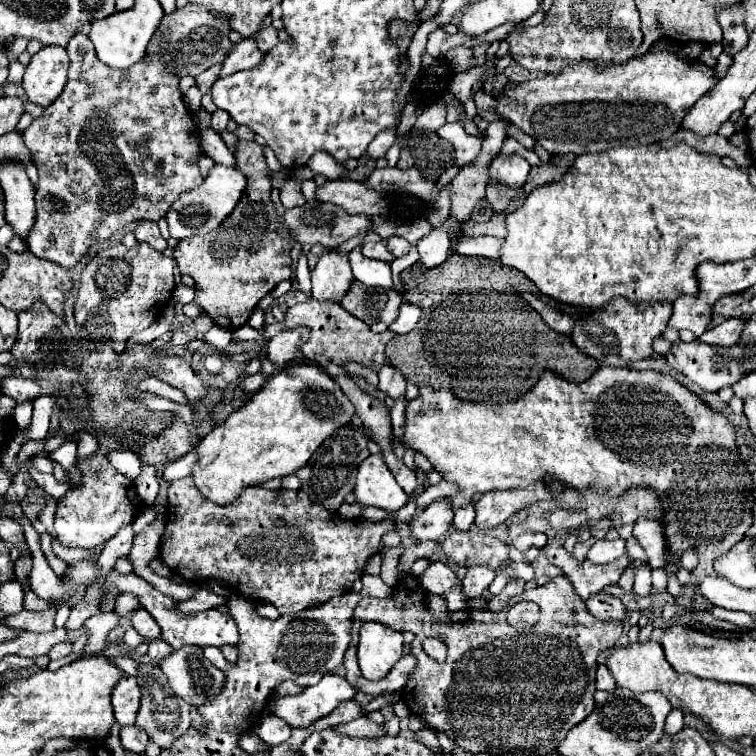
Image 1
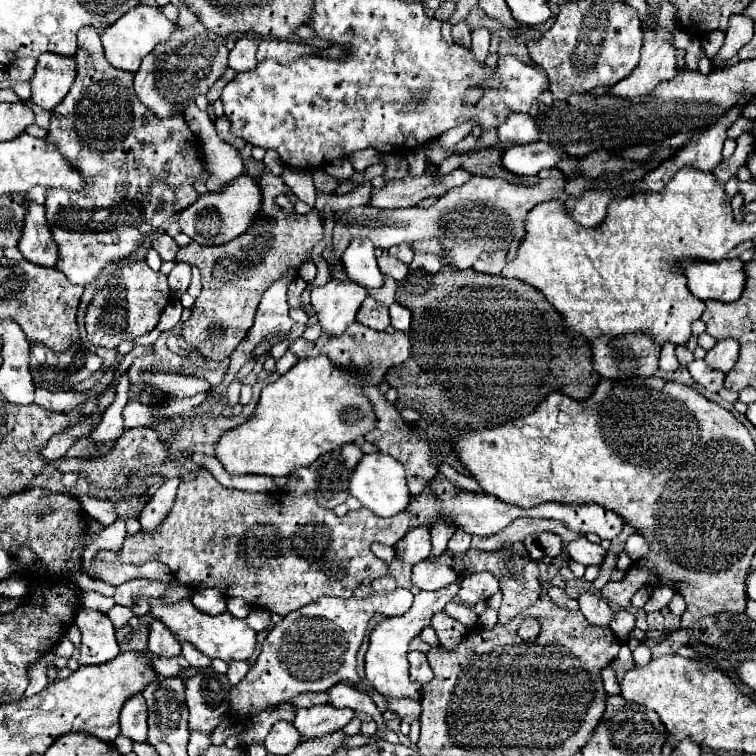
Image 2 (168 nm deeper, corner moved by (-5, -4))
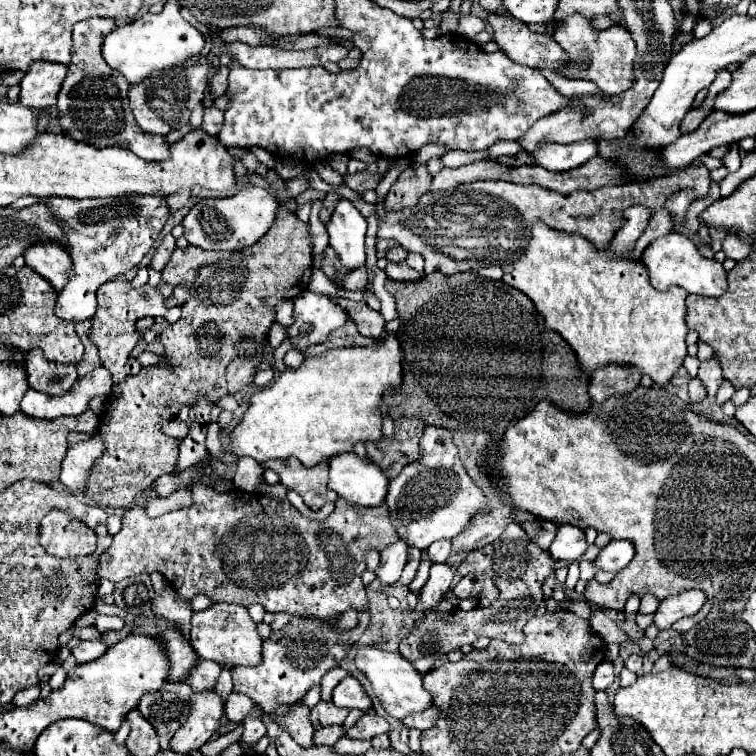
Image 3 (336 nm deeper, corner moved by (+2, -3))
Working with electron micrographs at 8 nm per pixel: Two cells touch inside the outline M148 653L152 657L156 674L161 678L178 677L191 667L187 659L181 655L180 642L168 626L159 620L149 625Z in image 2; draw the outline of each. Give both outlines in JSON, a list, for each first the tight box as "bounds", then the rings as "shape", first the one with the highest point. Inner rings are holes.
[{"bounds":[148,620,181,658],"shape":[[[155,620],[149,625],[148,653],[151,657],[165,658],[181,654],[180,642],[162,621]]]},{"bounds":[152,654,190,678],"shape":[[[181,654],[176,657],[152,657],[152,664],[156,674],[161,678],[178,677],[183,671],[190,668],[187,659]]]}]

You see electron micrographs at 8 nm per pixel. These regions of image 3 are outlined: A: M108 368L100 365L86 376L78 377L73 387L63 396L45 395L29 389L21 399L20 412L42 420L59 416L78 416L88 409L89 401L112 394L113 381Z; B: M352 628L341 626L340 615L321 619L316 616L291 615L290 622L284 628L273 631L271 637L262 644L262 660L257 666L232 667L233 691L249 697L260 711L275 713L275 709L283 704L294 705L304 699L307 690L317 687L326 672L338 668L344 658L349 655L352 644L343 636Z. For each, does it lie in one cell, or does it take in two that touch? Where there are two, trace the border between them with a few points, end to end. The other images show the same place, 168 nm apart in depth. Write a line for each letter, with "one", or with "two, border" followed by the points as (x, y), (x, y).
A: one
B: one

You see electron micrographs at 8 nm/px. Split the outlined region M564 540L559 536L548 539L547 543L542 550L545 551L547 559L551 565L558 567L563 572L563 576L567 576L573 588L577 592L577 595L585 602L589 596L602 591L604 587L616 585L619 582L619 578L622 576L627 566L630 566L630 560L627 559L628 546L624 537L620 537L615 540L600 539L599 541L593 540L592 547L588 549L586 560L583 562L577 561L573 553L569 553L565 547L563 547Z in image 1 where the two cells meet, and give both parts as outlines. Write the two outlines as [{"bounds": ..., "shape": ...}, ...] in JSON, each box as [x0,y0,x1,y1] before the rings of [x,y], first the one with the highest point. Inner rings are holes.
[{"bounds":[542,536,630,602],"shape":[[[559,536],[548,539],[542,550],[545,551],[551,565],[558,567],[567,576],[577,595],[585,602],[589,596],[602,591],[604,587],[616,585],[630,560],[620,559],[611,564],[596,565],[589,560],[577,561],[573,553],[563,547],[564,540]]]},{"bounds":[586,537,628,565],"shape":[[[624,537],[615,540],[600,539],[593,540],[592,547],[588,549],[586,560],[595,563],[596,565],[611,564],[611,562],[618,562],[620,559],[627,557],[628,546]]]}]

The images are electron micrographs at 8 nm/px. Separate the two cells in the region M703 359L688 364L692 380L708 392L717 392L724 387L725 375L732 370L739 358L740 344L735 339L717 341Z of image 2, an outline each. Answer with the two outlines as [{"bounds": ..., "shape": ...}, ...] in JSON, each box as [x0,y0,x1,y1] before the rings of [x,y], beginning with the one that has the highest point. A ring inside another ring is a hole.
[{"bounds":[703,338,740,376],"shape":[[[732,338],[722,339],[717,342],[703,359],[709,369],[722,372],[725,376],[738,361],[740,344]]]},{"bounds":[687,359,725,392],"shape":[[[695,359],[687,366],[688,371],[697,386],[702,386],[708,392],[717,392],[724,387],[725,376],[706,366],[704,359]]]}]

